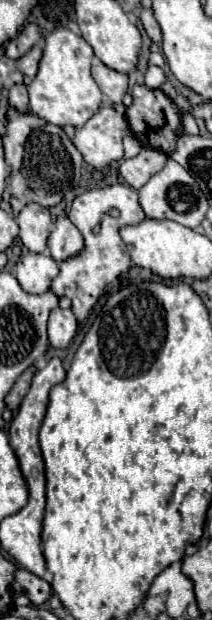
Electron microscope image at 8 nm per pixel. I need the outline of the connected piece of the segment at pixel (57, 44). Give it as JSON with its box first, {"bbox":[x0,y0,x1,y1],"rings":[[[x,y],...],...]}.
{"bbox":[27,28,103,128],"rings":[[[55,28],[45,40],[39,72],[27,88],[31,100],[29,104],[31,112],[41,120],[61,128],[85,126],[85,122],[99,110],[103,102],[103,94],[91,76],[91,60],[93,60],[93,50],[81,36],[73,34],[67,28]]]}

